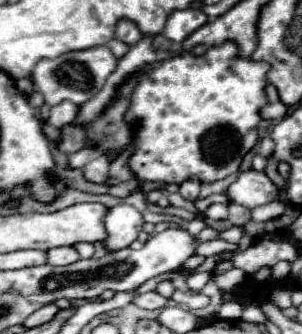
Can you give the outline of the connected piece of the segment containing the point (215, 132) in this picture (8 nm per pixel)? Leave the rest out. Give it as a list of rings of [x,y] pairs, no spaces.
[[[231,41],[207,49],[207,53],[201,57],[195,57],[193,53],[173,55],[157,69],[151,69],[137,83],[129,111],[125,115],[127,121],[137,123],[133,133],[135,151],[129,161],[133,173],[145,181],[165,183],[183,183],[189,179],[211,183],[237,173],[243,155],[257,143],[257,123],[261,121],[259,111],[267,103],[267,71],[267,63],[241,59],[237,47]]]

